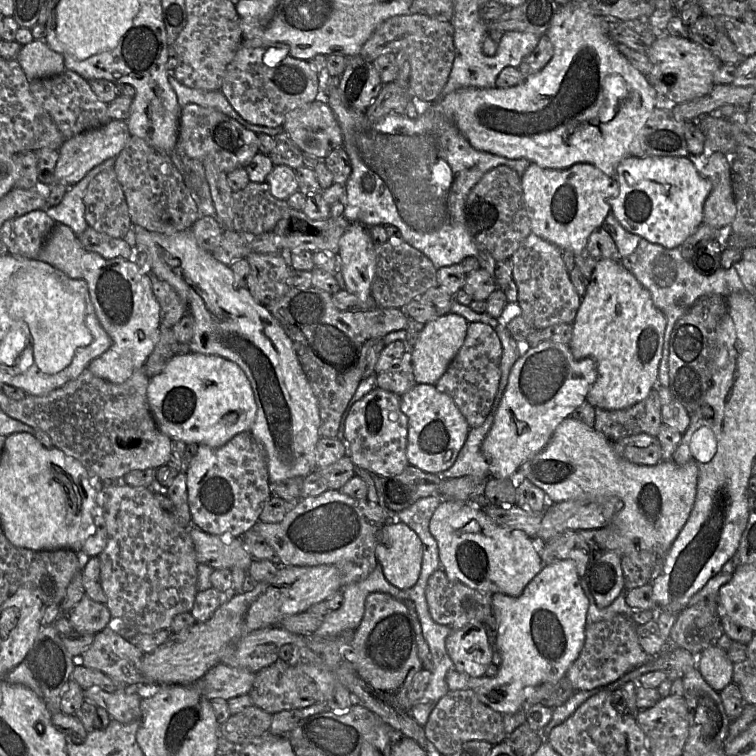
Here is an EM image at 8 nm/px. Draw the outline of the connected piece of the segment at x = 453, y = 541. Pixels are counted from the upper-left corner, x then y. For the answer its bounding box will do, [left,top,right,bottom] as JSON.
[429,499,543,597]

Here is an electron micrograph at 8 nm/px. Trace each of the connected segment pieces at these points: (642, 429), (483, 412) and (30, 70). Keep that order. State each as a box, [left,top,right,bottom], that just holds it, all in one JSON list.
[[594,387,662,441],[435,322,502,428],[17,40,66,80]]

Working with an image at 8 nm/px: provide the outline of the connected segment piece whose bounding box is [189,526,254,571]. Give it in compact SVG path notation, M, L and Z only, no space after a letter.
M194 526L189 528L198 564L206 564L214 569L240 567L248 570L254 558L240 539L220 539Z

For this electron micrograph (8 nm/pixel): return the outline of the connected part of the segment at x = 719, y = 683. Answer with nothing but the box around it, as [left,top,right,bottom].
[697,642,733,692]

